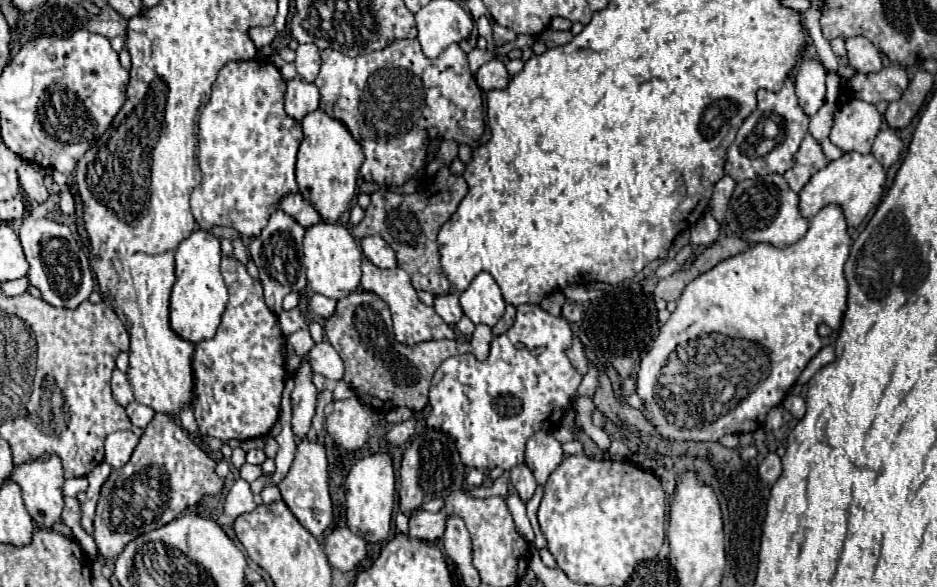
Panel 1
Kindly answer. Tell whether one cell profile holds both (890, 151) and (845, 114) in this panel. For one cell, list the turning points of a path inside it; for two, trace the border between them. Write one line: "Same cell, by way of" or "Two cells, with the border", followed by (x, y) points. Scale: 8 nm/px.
Two cells, with the border (871, 153), (874, 140), (876, 139), (878, 132), (880, 132), (881, 127), (885, 125)

